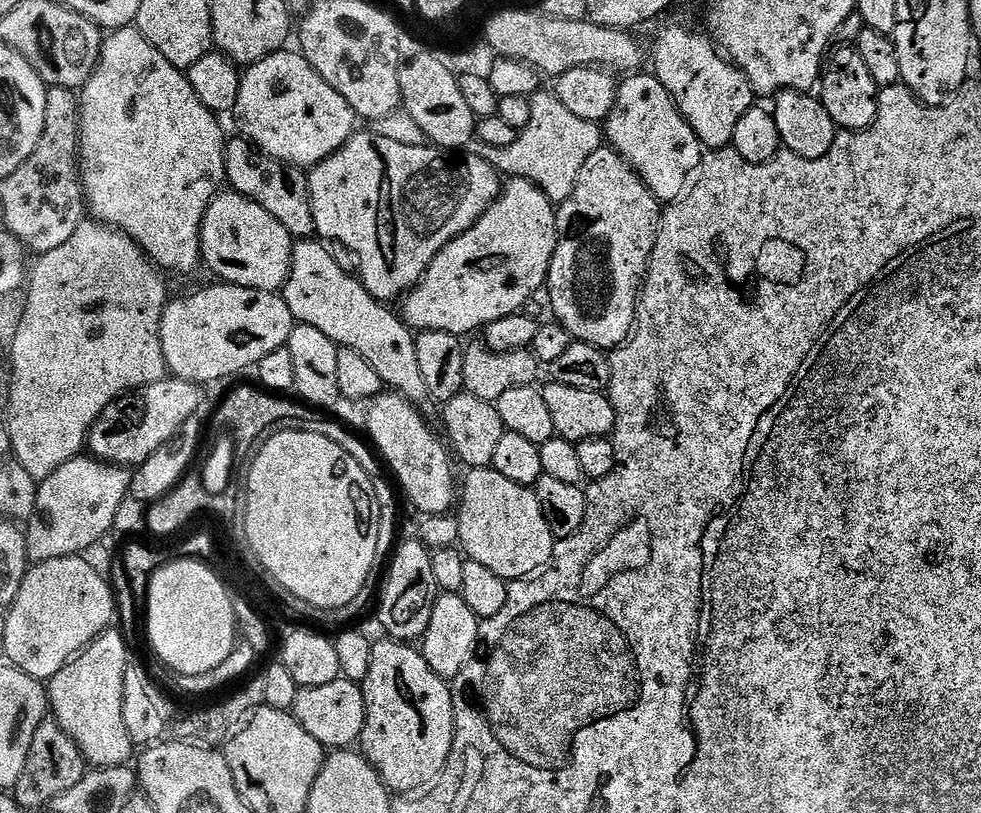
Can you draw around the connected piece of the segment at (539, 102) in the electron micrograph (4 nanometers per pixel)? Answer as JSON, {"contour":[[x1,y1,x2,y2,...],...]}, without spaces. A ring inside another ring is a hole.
{"contour":[[538,90,529,97,529,125,510,146,492,147,478,142,472,150,475,155,494,165,501,175,532,181,543,190,548,200,559,204,570,196,579,170,590,154,602,146,604,136,595,121,579,118,562,105,553,91,544,91]]}

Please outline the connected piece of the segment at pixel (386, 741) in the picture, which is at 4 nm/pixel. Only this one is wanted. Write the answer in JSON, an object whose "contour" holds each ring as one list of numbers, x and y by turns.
{"contour":[[383,638,384,640,376,640,372,645,372,657,370,658,370,674,366,674,366,678,362,681,364,690,364,701,368,709,366,710,366,722,364,729,358,741,359,751,374,766,376,773,382,778,382,782,388,787,389,793,392,794,416,794,421,790,427,789,429,785,435,781,440,775,440,771,446,766,446,762,450,758,450,750,454,742,454,734,456,733,456,719,454,718,454,710,452,709,452,689,449,681,442,679,434,669,426,662,423,651,419,647,413,646,408,642,401,642,391,638]]}

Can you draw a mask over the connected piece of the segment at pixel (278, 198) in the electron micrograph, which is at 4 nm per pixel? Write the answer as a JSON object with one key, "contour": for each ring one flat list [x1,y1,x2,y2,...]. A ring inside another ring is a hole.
{"contour":[[237,138,225,143,224,175,231,191,250,198,250,202,258,202,262,210,267,210,282,222,282,226,286,226,293,238,308,238,316,232,305,169,273,160,271,156,263,155,252,141]]}

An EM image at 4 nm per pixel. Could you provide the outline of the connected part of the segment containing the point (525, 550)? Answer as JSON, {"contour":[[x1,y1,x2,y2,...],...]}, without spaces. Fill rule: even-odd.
{"contour":[[474,468,467,473,464,480,464,493,459,493,458,519,460,521,460,539,467,559,482,562,482,566,494,570,502,579,509,582,531,578,548,567,552,561,554,537,550,534,550,526,546,526,546,518,542,518,542,506,538,506,538,498,532,488,518,486,518,482,510,482,510,478,502,478,491,468]]}

